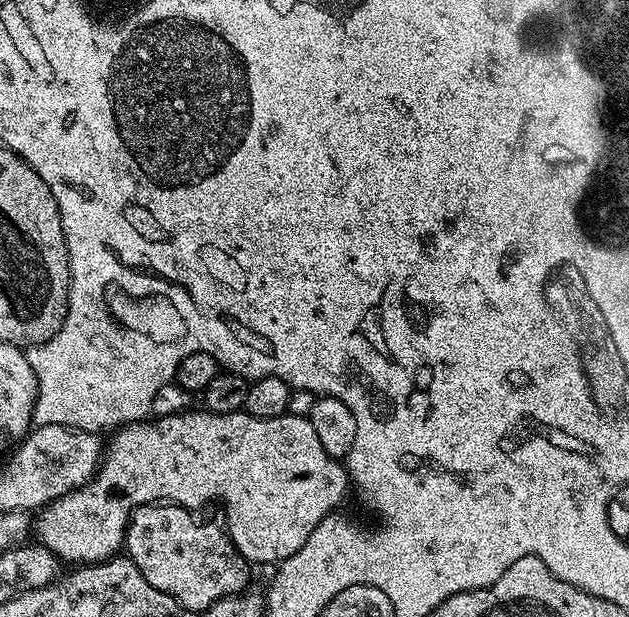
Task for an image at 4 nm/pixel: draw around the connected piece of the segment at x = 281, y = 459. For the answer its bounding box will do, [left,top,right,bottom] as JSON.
[32,410,351,566]

